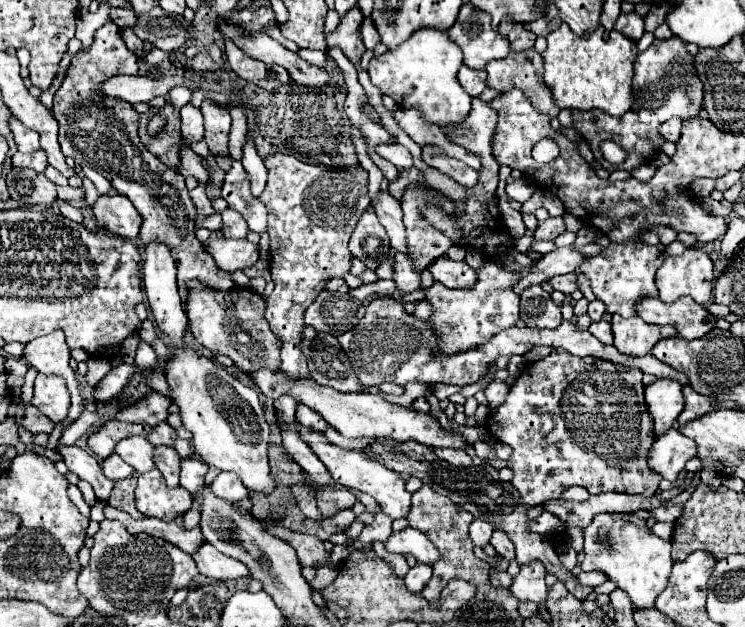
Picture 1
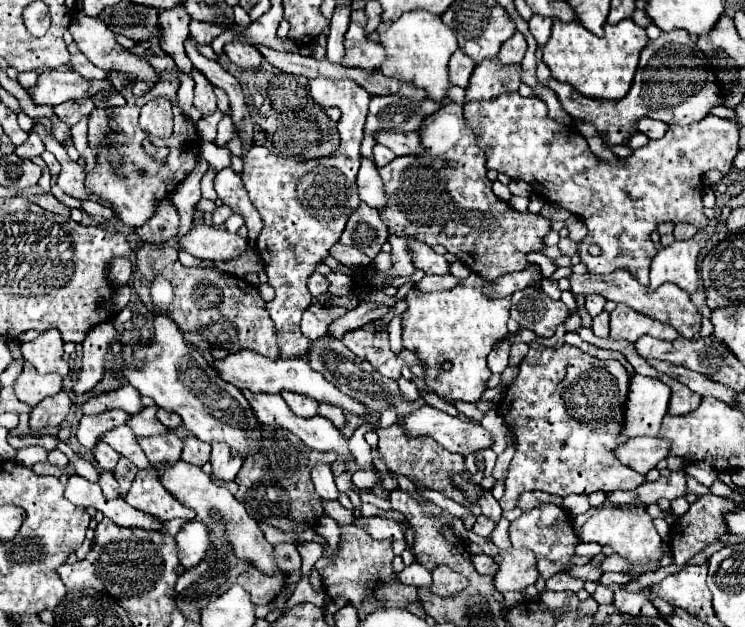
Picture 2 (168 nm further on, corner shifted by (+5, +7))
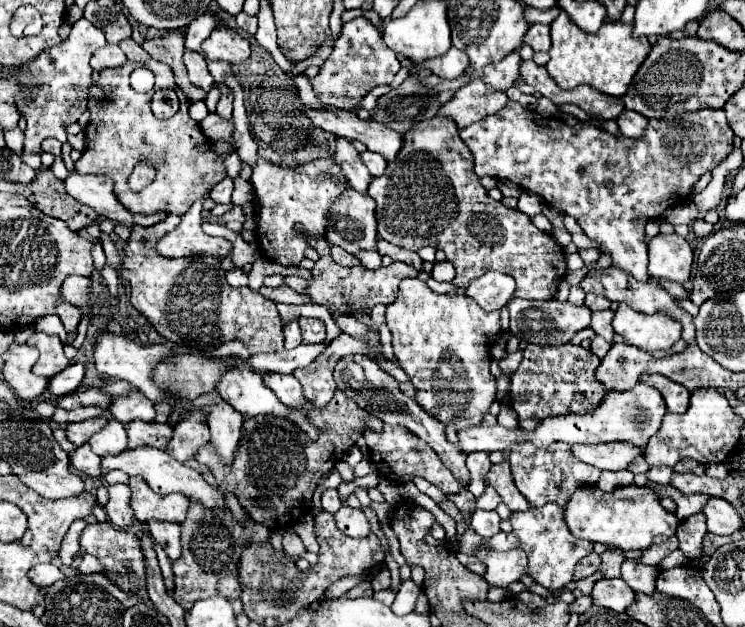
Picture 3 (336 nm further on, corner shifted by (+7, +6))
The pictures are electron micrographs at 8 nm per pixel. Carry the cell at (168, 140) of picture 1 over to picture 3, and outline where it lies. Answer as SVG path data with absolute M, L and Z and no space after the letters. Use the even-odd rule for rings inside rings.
M148 60L148 62L124 62L120 68L106 68L100 72L98 80L90 86L88 90L88 112L90 112L90 122L84 130L86 134L86 148L80 156L80 160L76 162L76 170L82 174L82 172L92 172L92 174L106 174L114 180L114 192L116 196L120 198L120 202L134 214L156 214L156 212L168 212L168 214L186 214L190 210L190 206L204 198L214 184L218 184L220 180L226 178L226 170L224 170L224 158L226 154L216 154L214 152L214 144L212 140L208 140L200 128L200 124L196 120L192 120L188 116L188 98L186 94L176 86L176 80L174 80L174 74L170 70L170 66L166 66L164 62L158 62L158 60ZM138 66L144 66L148 70L152 70L152 74L156 76L156 84L150 92L146 94L140 94L136 92L130 82L128 82L128 76L134 68ZM164 88L172 88L176 90L178 98L180 98L180 110L176 116L172 118L156 118L150 110L150 100L152 100L152 94L156 90L164 90ZM96 90L102 90L106 94L110 94L110 100L106 102L98 102L96 100ZM142 158L148 158L148 164L152 164L156 168L156 178L152 180L152 184L148 184L146 188L142 188L140 192L132 192L130 186L128 186L128 176L132 174L134 166L142 160Z

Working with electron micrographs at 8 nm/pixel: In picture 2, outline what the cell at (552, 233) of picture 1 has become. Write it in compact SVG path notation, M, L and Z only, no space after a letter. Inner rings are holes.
M450 101L426 117L420 127L420 139L424 145L424 155L414 157L416 163L396 163L394 159L378 169L388 199L388 205L380 217L388 225L390 233L412 235L426 245L444 245L450 253L468 263L472 271L490 279L498 279L500 275L524 269L528 265L526 253L536 251L544 245L542 239L552 229L552 221L532 213L518 213L492 193L492 181L486 177L486 155L482 155L482 147L478 147L478 133L466 125L462 105ZM448 159L458 161L458 165L452 169L442 165Z

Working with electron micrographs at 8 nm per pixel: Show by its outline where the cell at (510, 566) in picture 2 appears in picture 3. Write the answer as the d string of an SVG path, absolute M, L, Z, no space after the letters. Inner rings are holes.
M480 546L474 554L486 564L484 580L488 584L500 586L500 588L508 588L512 582L520 580L520 576L524 574L524 570L528 566L524 550L500 552L500 550Z

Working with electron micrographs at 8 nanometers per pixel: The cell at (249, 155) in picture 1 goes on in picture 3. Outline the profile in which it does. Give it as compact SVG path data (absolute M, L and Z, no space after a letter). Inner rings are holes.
M212 12L202 14L200 18L196 18L190 26L188 26L188 34L186 34L186 48L200 52L200 44L218 28L218 20Z

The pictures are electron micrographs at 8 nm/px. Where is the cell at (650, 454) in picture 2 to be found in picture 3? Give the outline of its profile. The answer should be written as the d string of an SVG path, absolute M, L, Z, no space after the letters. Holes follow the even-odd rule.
M626 442L612 444L574 444L572 454L586 464L592 464L600 470L624 470L630 462L640 458L644 452Z

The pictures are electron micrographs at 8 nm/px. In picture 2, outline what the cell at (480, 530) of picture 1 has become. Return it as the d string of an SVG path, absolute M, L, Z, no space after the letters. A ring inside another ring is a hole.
M478 515L472 531L474 531L476 535L480 535L480 537L488 537L494 527L496 527L496 523L494 523L492 519L488 519L488 517L484 517L484 515Z

